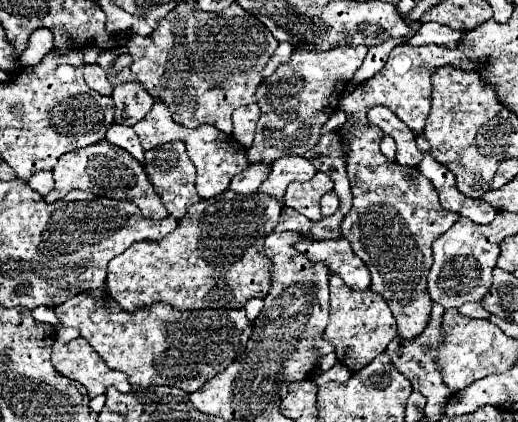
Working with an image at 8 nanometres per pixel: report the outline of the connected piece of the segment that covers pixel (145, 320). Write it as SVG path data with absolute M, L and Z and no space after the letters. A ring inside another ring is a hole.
M78 293L54 311L62 327L80 329L80 335L110 369L126 373L134 389L170 385L194 393L212 375L218 375L236 361L252 335L252 323L244 309L178 311L172 305L150 305L148 309L136 309L136 313L124 313L108 295L92 297L90 293Z

